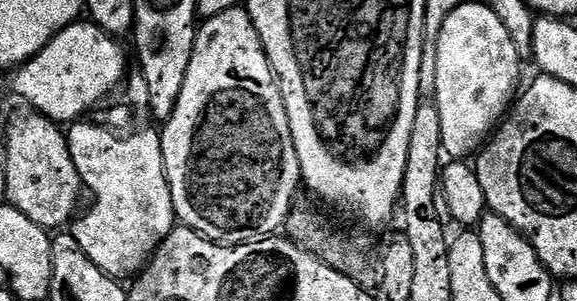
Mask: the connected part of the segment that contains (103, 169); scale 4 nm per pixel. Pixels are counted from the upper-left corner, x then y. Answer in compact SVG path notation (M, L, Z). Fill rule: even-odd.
M73 122L67 128L66 139L72 162L83 186L94 194L94 206L83 219L80 217L73 222L70 232L81 251L100 270L117 279L128 276L131 278L144 268L157 246L176 227L173 197L170 195L168 177L165 175L161 132L157 128L154 130L144 127L132 135L121 135L103 124L92 125L86 122Z

